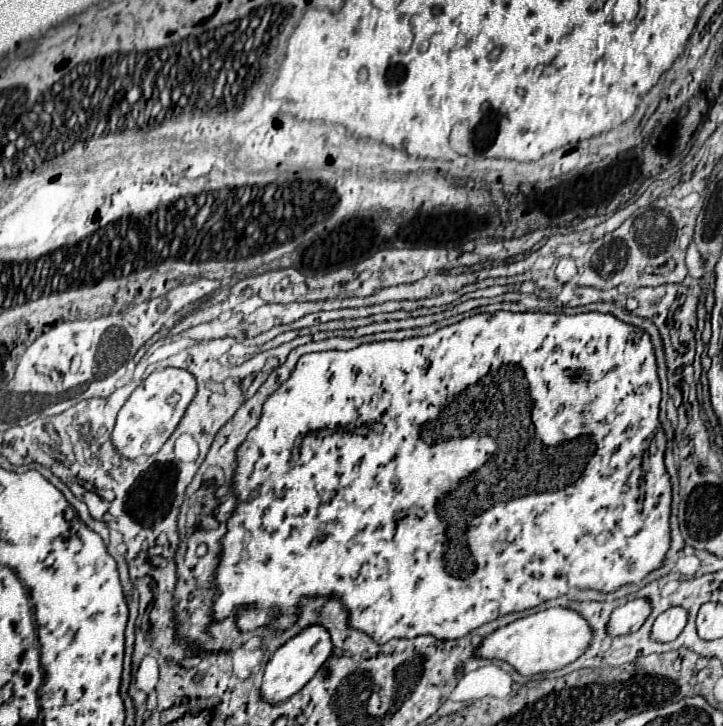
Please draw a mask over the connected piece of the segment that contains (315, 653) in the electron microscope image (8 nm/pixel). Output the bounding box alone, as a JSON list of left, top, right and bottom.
[259,624,333,704]

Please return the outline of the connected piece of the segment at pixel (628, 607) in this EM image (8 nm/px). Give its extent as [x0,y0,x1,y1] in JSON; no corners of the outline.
[607,598,651,636]

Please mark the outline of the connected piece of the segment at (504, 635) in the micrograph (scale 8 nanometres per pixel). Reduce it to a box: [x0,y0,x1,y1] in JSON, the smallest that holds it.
[475,608,593,676]

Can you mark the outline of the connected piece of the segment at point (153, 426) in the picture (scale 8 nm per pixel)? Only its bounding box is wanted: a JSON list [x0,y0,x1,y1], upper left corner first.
[111,368,197,460]

